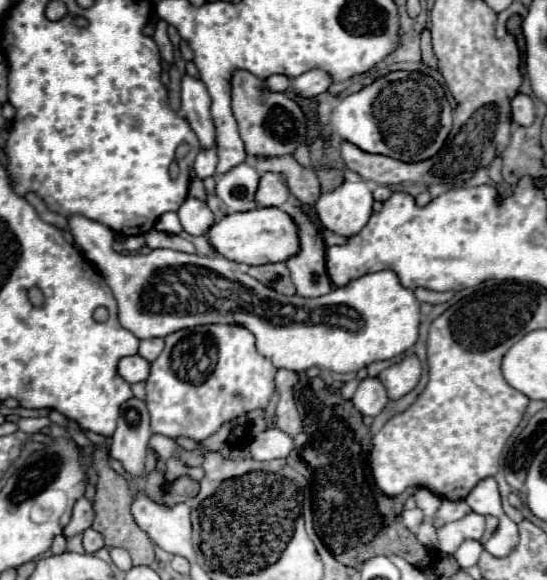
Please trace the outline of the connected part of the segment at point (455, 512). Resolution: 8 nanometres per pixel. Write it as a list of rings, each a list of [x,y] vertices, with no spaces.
[[[443,499],[439,511],[433,515],[433,527],[443,527],[443,525],[447,525],[451,521],[461,519],[467,513],[471,513],[471,507],[465,501],[449,501],[449,499]]]

